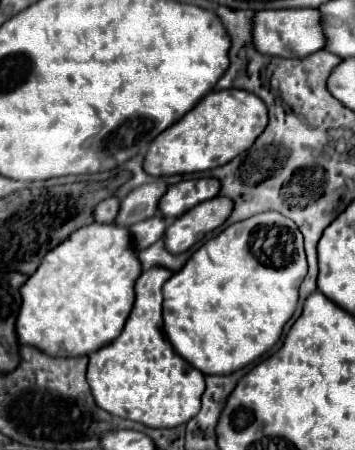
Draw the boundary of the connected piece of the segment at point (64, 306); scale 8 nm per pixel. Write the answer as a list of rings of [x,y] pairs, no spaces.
[[[91,223],[79,229],[79,233],[73,233],[67,241],[51,249],[51,253],[43,257],[39,269],[23,285],[23,303],[17,317],[19,343],[35,347],[49,357],[81,357],[103,349],[115,341],[125,327],[135,301],[133,283],[139,275],[141,263],[135,249],[131,249],[131,235],[127,227]]]

